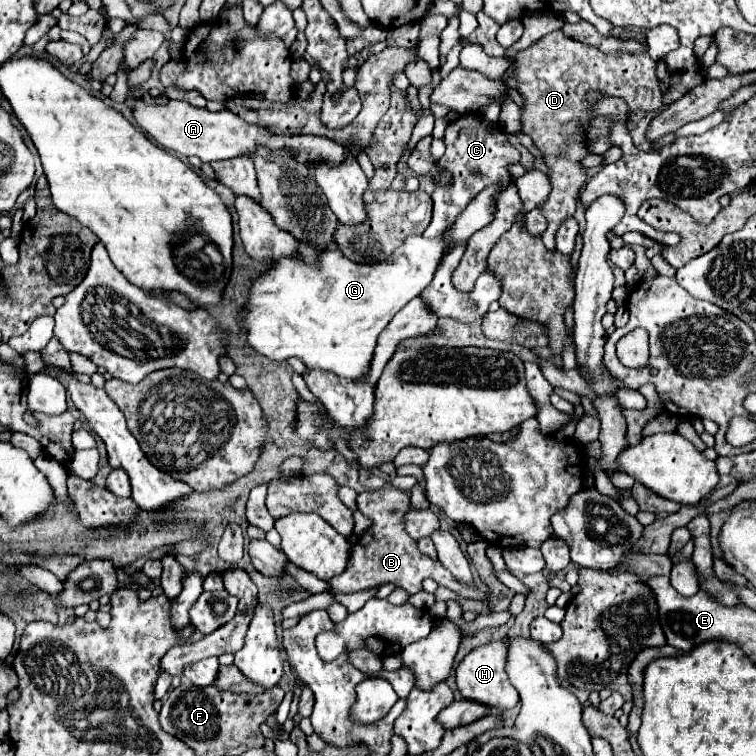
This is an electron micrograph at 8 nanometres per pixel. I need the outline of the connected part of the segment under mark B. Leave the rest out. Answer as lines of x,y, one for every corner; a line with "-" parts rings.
383,487
377,491
359,493
357,509
367,519
371,519
371,525
365,529
359,543
353,545
345,571
329,581
329,593
331,595
357,593
357,591
365,591
365,589
371,589
371,587
377,587
383,583
393,583
395,587
401,587
409,593
419,593
421,581
425,577
431,577
439,585
459,593
461,597
481,599
481,591
477,591
475,587
465,587
463,583
457,583
453,579
453,575
439,561
433,561
419,553
417,543
403,529
403,515
405,515
407,507
409,507
409,493
395,489
395,487

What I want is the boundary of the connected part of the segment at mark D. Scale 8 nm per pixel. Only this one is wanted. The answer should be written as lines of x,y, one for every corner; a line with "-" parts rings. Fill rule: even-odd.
561,29
547,33
541,37
537,43
531,47
519,51
515,55
515,65
513,65
513,77
517,81
517,93
523,99
521,105
521,131
527,133
535,147
541,151
541,157
547,165
547,177
551,183
551,193
545,199
543,205
539,205
539,211
547,219
547,229
543,233
543,243
547,249
555,247
555,231
559,223
575,213
577,207
577,197
581,187
587,181
587,169
581,165
581,161
589,155
589,143
585,143
585,123
593,121
593,107
597,101
587,101
587,93
599,91
603,99
607,97
617,97
623,99
629,105
631,113
653,113
653,111
663,111
663,91
661,91
661,81
657,79
657,63
647,55
607,55
601,53
597,47
591,47
587,43
575,41
567,35
563,35

